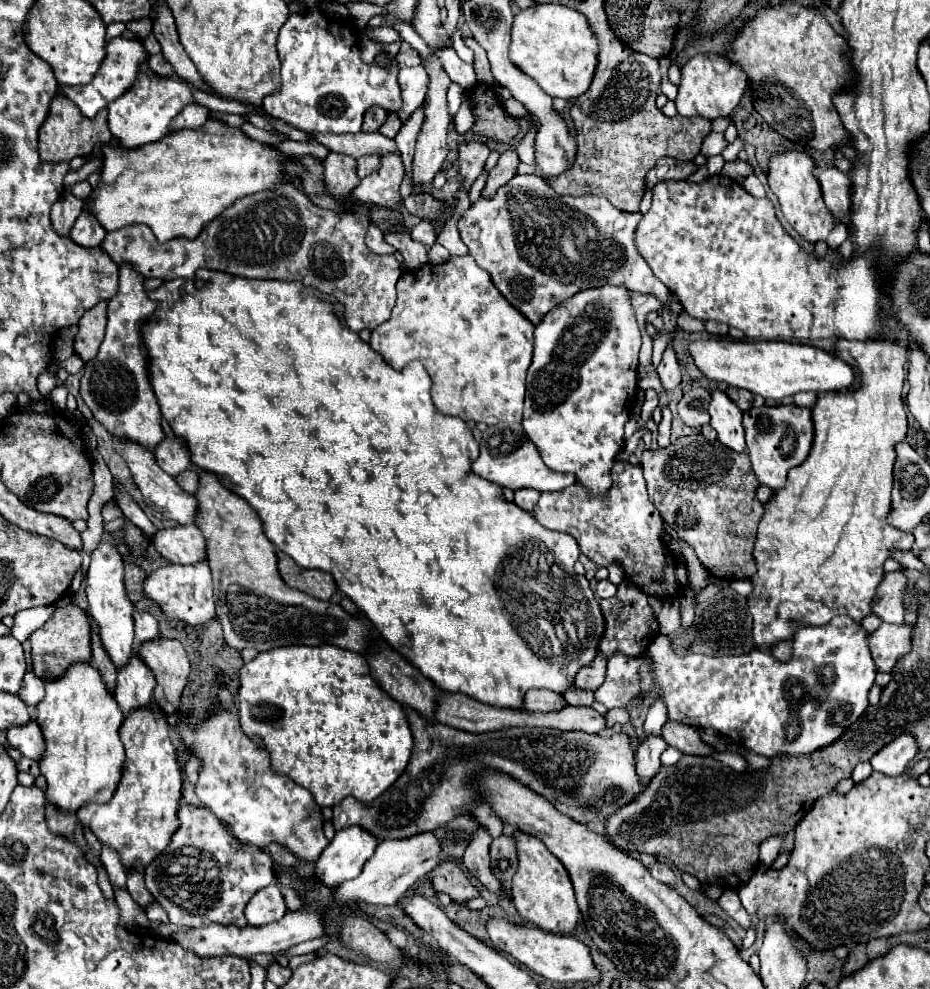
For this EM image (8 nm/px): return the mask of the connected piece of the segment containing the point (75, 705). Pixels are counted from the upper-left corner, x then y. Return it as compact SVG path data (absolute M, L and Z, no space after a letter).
M74 664L66 670L66 674L60 680L46 682L46 696L36 706L36 722L46 742L44 756L40 758L40 772L48 782L48 804L58 808L60 812L78 812L78 808L82 808L88 802L110 802L120 782L120 772L124 764L124 748L118 740L118 728L122 720L124 716L122 710L118 710L118 702L114 700L114 696L110 696L110 692L106 692L98 670L94 670L90 664Z

